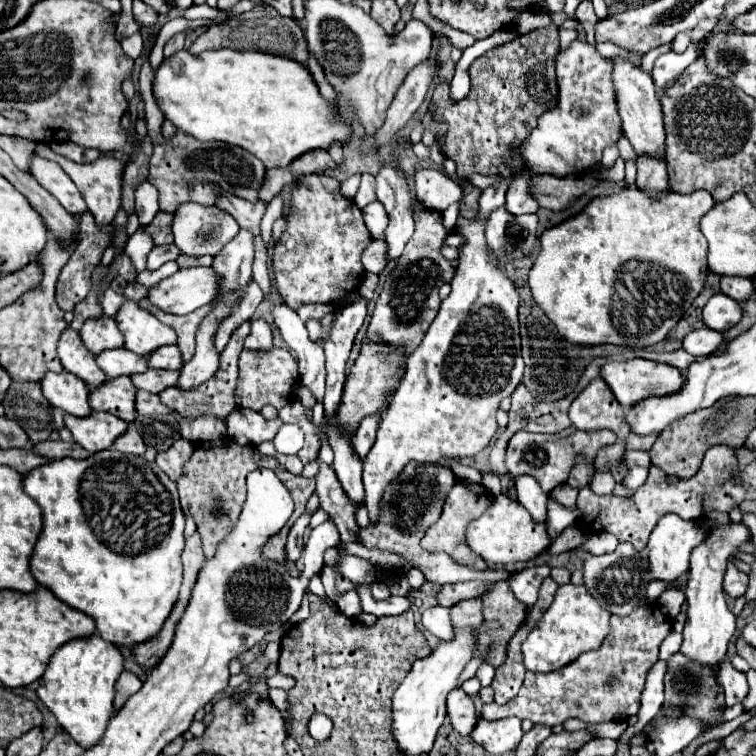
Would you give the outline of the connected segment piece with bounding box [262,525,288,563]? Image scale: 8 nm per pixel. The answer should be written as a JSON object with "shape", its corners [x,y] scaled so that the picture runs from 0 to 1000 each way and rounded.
{"shape":[[[381,694],[368,705],[368,708],[360,708],[354,716],[352,716],[352,724],[347,724],[347,734],[352,734],[354,739],[362,739],[362,742],[376,742],[376,716],[378,716],[378,705],[381,705]]]}

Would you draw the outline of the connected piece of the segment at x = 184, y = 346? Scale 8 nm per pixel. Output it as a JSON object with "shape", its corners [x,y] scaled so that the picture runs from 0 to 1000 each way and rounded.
{"shape":[[[188,393],[188,396],[183,398],[183,403],[190,406],[190,409],[196,409],[196,411],[204,409],[204,417],[206,417],[214,427],[225,430],[225,433],[233,438],[233,443],[235,443],[235,454],[233,454],[233,456],[235,456],[235,462],[238,462],[238,467],[241,467],[241,478],[249,480],[249,478],[254,475],[254,470],[257,470],[257,459],[259,459],[257,443],[259,443],[259,438],[262,438],[262,427],[267,427],[267,422],[272,419],[272,411],[278,411],[278,406],[272,403],[270,409],[254,411],[251,417],[243,417],[243,419],[235,419],[235,417],[225,417],[225,414],[209,411],[209,406],[198,406],[198,401],[196,401],[193,393]]]}

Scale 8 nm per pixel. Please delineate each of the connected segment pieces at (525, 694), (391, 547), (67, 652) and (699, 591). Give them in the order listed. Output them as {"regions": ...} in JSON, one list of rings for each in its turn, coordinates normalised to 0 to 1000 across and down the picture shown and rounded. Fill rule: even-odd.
{"regions":[[[[844,800],[828,816],[810,813],[807,837],[788,861],[775,861],[759,877],[722,893],[698,888],[688,917],[669,933],[640,933],[638,948],[653,954],[680,946],[728,962],[741,959],[751,948],[765,948],[775,956],[825,954],[844,943],[854,890],[870,874],[870,856],[888,835],[889,824],[870,800]],[[807,898],[815,901],[807,906]]],[[[540,612],[516,644],[511,644],[511,655],[505,655],[500,689],[489,692],[487,697],[474,700],[474,718],[487,726],[508,726],[529,734],[537,745],[556,753],[566,769],[571,771],[603,771],[603,769],[622,769],[622,766],[638,766],[638,769],[667,769],[675,755],[656,753],[656,755],[627,755],[614,747],[606,747],[595,742],[587,731],[563,731],[556,724],[556,713],[563,705],[569,694],[579,689],[579,681],[585,679],[590,655],[595,652],[595,644],[601,644],[603,628],[598,620],[585,618],[579,612]]],[[[130,840],[103,843],[85,851],[63,874],[61,890],[56,893],[48,917],[53,927],[71,943],[77,959],[87,964],[111,991],[124,988],[135,978],[151,946],[151,903],[164,888],[164,874],[167,869],[159,856],[140,851]]],[[[960,692],[960,694],[944,694],[934,713],[915,729],[913,737],[913,755],[910,755],[910,771],[905,776],[910,811],[907,811],[907,827],[905,827],[905,851],[899,861],[918,872],[926,880],[947,882],[955,869],[960,866],[960,856],[974,835],[974,813],[963,806],[958,782],[955,782],[955,766],[960,758],[960,747],[971,731],[979,731],[979,724],[987,718],[995,718],[995,708],[981,692]]]]}

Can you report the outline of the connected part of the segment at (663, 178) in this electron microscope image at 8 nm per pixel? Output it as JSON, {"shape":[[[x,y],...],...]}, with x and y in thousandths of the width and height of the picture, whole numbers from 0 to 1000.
{"shape":[[[844,208],[844,234],[841,234],[841,247],[868,258],[876,253],[884,253],[884,229],[881,229],[881,216],[876,210]]]}

